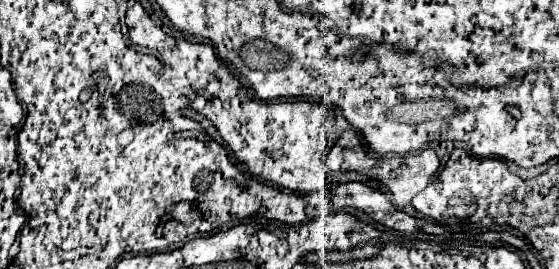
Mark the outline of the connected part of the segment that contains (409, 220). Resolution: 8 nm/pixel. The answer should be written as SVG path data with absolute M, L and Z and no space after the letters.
M360 182L342 183L332 190L331 206L329 206L331 212L333 209L338 211L344 207L359 208L379 224L407 234L417 232L417 224L421 224L419 218L409 216L407 212L399 210L393 202L389 202L385 192L369 188Z

